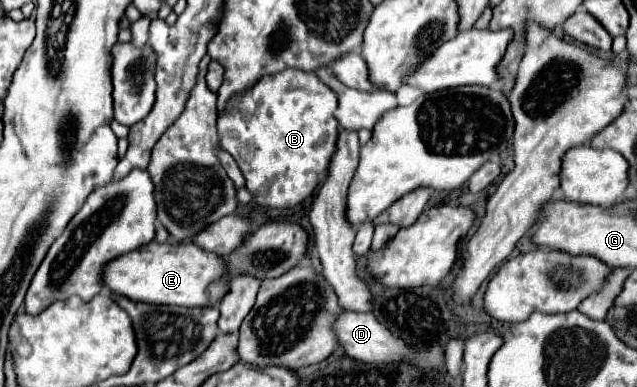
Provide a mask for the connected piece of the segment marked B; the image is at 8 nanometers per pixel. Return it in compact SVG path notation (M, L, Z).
M286 69L276 75L262 77L252 89L236 95L228 109L218 117L218 133L224 151L228 151L240 165L246 177L246 189L254 195L254 201L264 207L294 207L310 197L326 173L330 159L336 151L340 125L334 117L338 99L324 85L316 73L304 73L298 69Z

